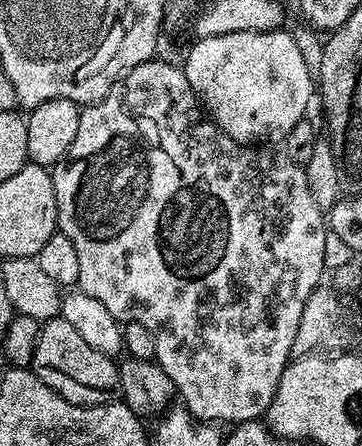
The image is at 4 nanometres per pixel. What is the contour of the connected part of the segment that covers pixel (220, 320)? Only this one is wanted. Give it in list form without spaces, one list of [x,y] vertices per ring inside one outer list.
[[[154,59],[139,63],[139,67],[135,67],[126,77],[120,77],[111,87],[111,91],[107,91],[107,95],[103,95],[103,99],[94,101],[92,105],[82,108],[81,118],[79,119],[79,131],[75,135],[75,143],[71,143],[65,158],[57,162],[51,169],[53,186],[55,187],[55,203],[57,204],[57,227],[63,235],[67,235],[67,239],[71,239],[71,244],[75,247],[76,253],[79,254],[79,279],[77,280],[76,288],[82,293],[91,295],[91,299],[99,299],[99,303],[103,303],[103,307],[107,307],[107,311],[111,311],[111,315],[117,318],[118,321],[122,323],[127,321],[143,323],[143,327],[147,327],[147,331],[151,331],[155,335],[155,347],[157,348],[155,360],[157,364],[163,367],[163,371],[167,371],[174,390],[179,394],[179,397],[185,400],[182,401],[184,408],[188,409],[196,420],[206,423],[222,423],[221,421],[240,423],[242,421],[256,421],[266,416],[269,405],[275,397],[275,391],[279,387],[284,369],[294,356],[293,344],[295,343],[295,335],[299,331],[299,319],[303,319],[303,307],[307,303],[307,299],[311,299],[311,295],[322,284],[321,276],[326,276],[327,273],[323,263],[323,239],[327,232],[326,214],[317,206],[315,199],[311,199],[311,191],[307,187],[307,175],[304,168],[285,155],[276,157],[275,154],[268,153],[269,151],[265,147],[241,145],[235,139],[228,137],[203,112],[197,92],[193,90],[191,83],[187,83],[187,75],[184,68],[177,66],[176,69],[169,61]]]

